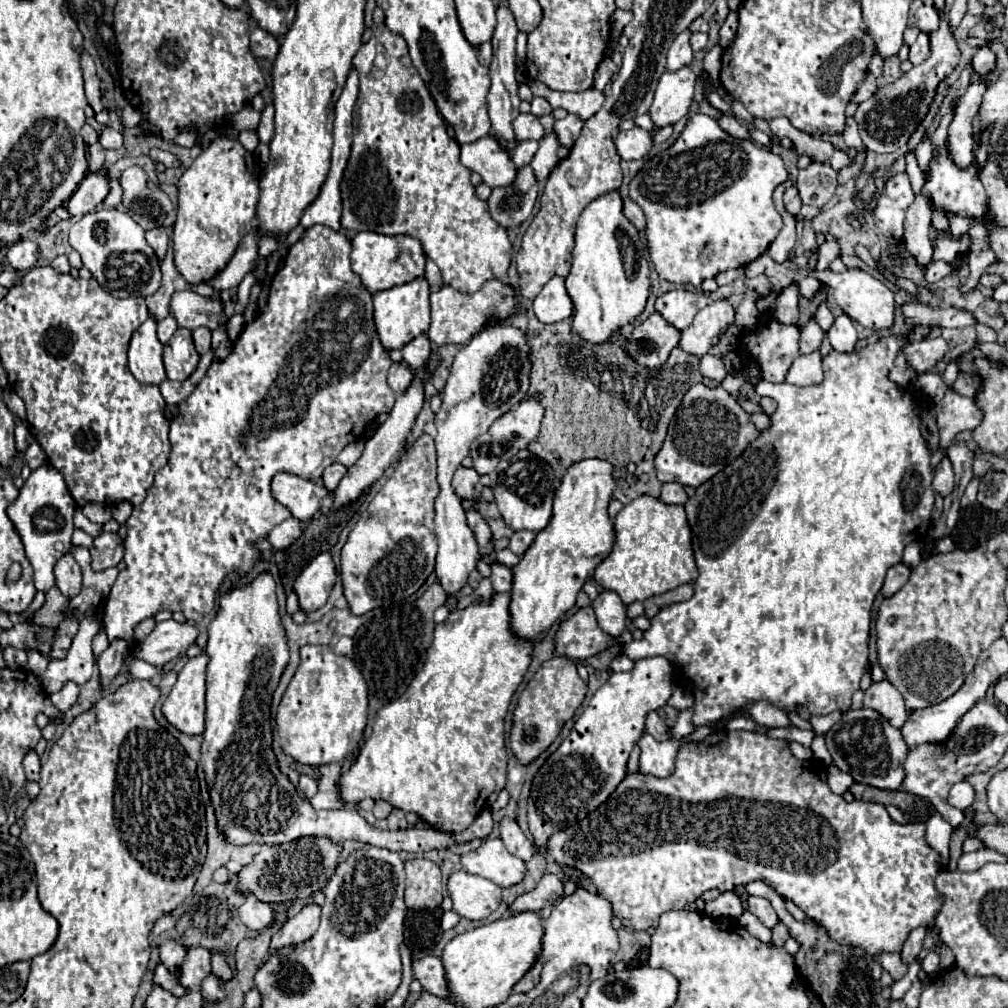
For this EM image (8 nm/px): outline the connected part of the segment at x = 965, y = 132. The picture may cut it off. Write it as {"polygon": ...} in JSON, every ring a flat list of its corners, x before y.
{"polygon":[[979,79,969,85,969,89,965,91,959,107,955,109,955,117,949,125,949,151,951,151,951,159,959,167,969,167,973,161,975,115,979,111,987,85,989,85,987,79]]}

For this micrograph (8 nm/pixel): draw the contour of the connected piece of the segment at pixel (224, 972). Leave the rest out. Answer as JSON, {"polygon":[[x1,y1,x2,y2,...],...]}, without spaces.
{"polygon":[[213,953,211,965,213,965,213,973,219,973,223,981,225,981,225,979,231,979,233,973,231,973,231,969,227,967,227,961,225,961,225,957,223,957,221,953]]}

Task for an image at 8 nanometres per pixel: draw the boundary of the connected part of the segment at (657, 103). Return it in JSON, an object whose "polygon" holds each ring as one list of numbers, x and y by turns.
{"polygon":[[683,67,675,73,663,73,659,77,657,89,655,89,655,99,649,109,649,117,653,121,651,135,665,127,673,125,681,117,687,115,691,99,693,99,693,89,695,89,695,73,689,67]]}

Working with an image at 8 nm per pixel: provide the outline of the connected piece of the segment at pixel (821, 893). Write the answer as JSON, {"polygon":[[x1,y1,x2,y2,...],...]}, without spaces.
{"polygon":[[717,731,705,737,701,743,687,743,679,749,677,753,677,767,667,779,659,777,649,777,645,773,635,773,627,775,621,785,613,791,611,801,601,803,593,811,593,821,591,817,585,817,585,821,575,823,559,833,555,833,549,839,549,855,563,865,575,867,581,873,585,873,595,885,597,893,603,897,609,897,609,903,613,905,613,915,619,919,627,919,633,929,649,929,655,927,659,917,665,911,671,909,683,909,687,903,695,901,703,891,707,889,719,889,719,891,733,891,737,885,745,885,749,881,765,881,771,885,781,897,793,901,799,909,807,913,807,917,819,921,819,925,829,933,833,941,839,945,851,945,851,947,861,947,869,955,881,955,881,953,899,953,903,947,903,941,907,939,909,931,915,927,933,927,935,925,935,915,939,913,943,905,941,893,935,889,935,877,939,873,939,853,931,849,925,841,925,823,895,823,889,813,885,811,883,805,879,803,867,803,867,801,853,801,847,803,841,795,835,795,829,785,827,785,827,767,817,761,801,761,795,759,793,753,787,747,787,741,777,741,769,739,767,735,761,733,751,733,751,731]]}

